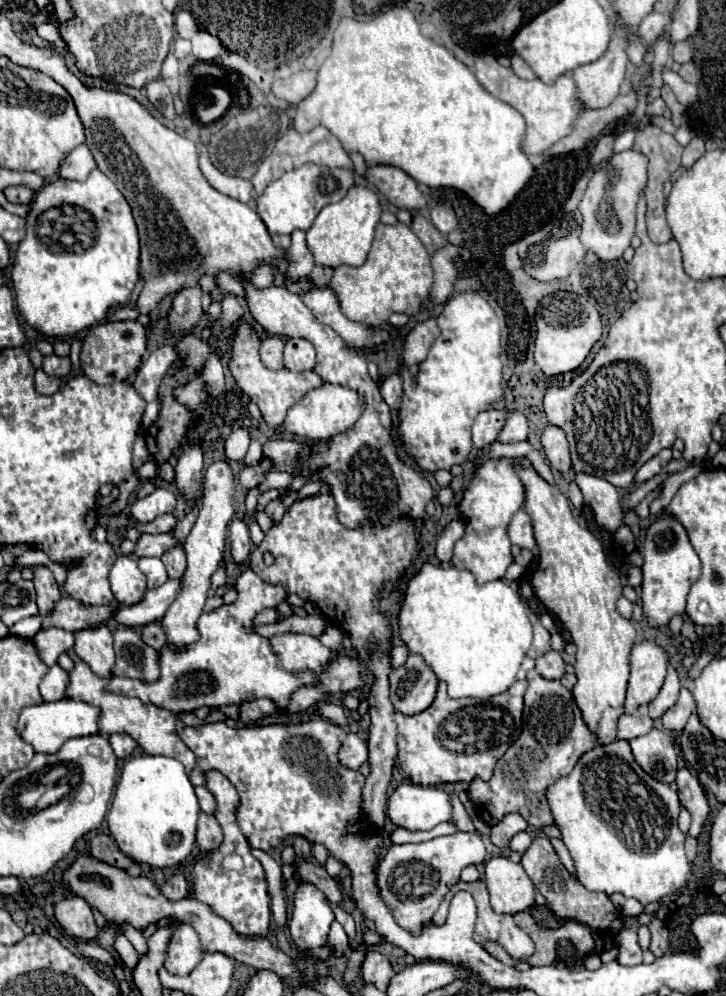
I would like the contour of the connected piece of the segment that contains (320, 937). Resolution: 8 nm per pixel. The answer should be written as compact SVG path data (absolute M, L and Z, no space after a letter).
M301 884L295 894L295 908L289 922L289 932L297 948L317 948L327 942L329 926L335 920L323 892L311 884Z

